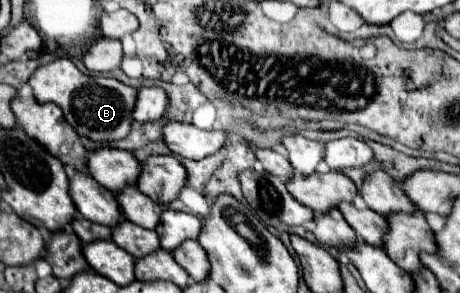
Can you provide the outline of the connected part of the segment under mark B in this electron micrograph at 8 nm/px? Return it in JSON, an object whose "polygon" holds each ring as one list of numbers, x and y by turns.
{"polygon":[[67,57,41,65,29,77,29,85,37,101,53,101,63,109,67,123,77,131,77,135,87,137,95,143,111,143,129,135,137,89,111,77,87,77]]}

